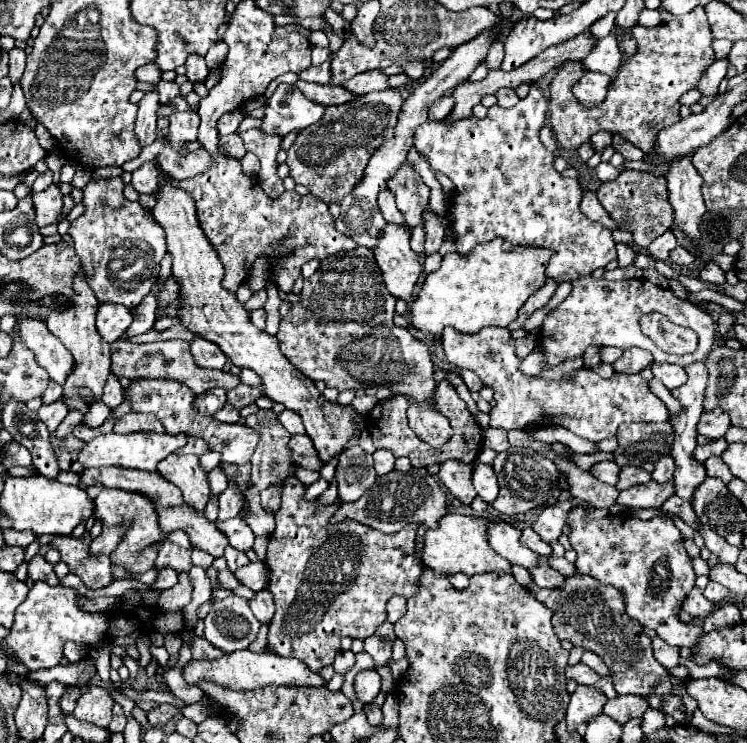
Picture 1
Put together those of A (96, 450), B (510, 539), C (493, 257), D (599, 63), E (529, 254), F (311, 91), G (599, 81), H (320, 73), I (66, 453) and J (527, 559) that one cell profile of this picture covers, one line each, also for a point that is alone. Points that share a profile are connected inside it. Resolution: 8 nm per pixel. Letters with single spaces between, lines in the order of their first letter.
A
B J
C E
D
F
G
H
I

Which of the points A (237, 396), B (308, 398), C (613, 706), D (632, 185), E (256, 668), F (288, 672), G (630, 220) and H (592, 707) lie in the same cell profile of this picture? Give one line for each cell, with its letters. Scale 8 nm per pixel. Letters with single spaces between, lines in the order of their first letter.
A
B
C
D G
E F
H

